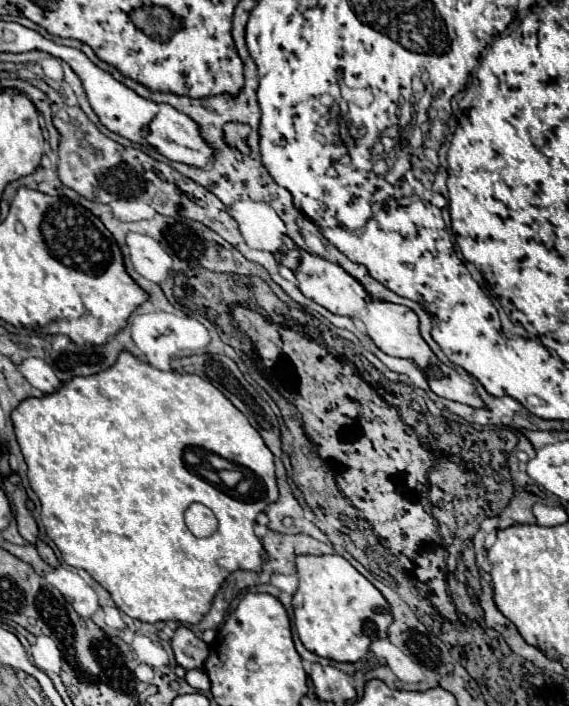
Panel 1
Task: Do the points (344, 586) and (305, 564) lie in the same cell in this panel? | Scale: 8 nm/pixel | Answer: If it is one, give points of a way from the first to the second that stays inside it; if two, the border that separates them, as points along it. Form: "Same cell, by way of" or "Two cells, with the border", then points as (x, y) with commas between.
Same cell, by way of (325, 577)

